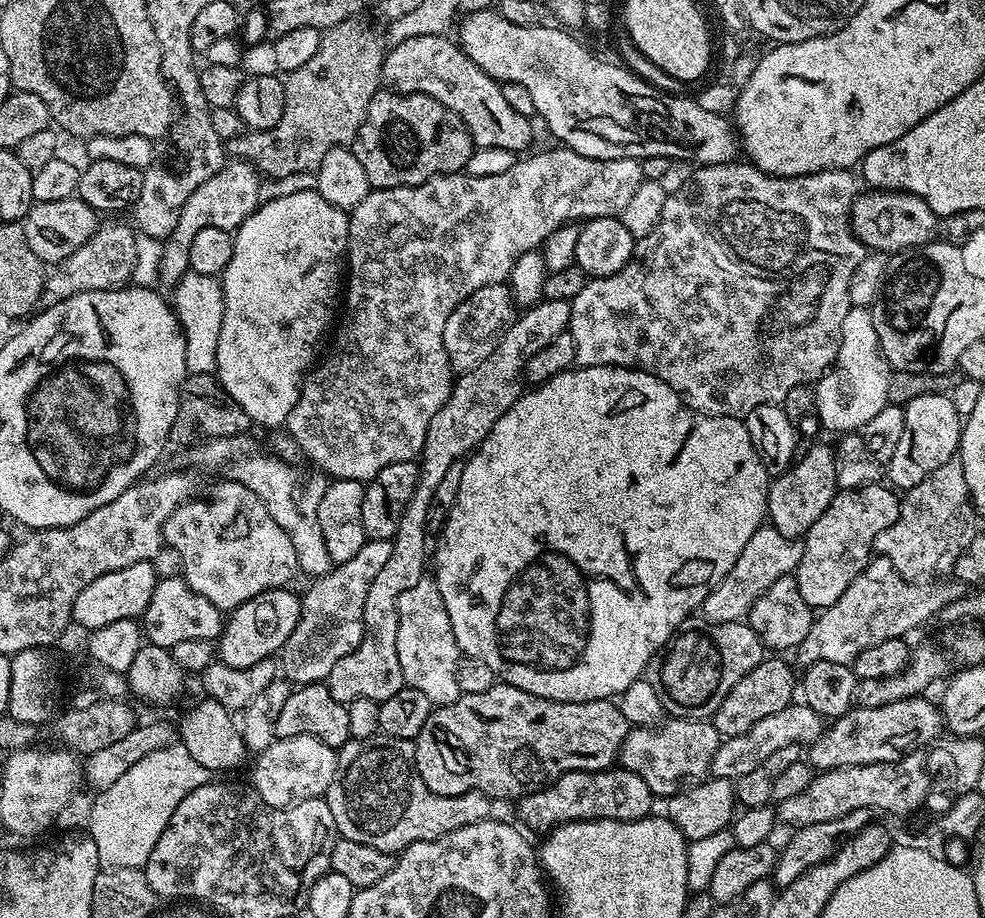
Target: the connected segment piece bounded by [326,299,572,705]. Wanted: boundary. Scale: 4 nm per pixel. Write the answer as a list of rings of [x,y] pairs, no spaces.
[[[541,299],[540,303],[525,307],[496,341],[496,349],[488,355],[486,362],[455,377],[446,406],[430,418],[430,430],[426,430],[426,442],[418,457],[420,477],[414,498],[410,498],[410,506],[406,506],[406,514],[402,514],[402,522],[398,522],[386,566],[378,570],[374,582],[370,582],[370,590],[366,590],[364,637],[353,652],[334,665],[326,681],[330,694],[334,694],[338,702],[348,705],[354,702],[354,698],[381,701],[390,698],[390,694],[398,694],[398,690],[405,687],[402,666],[398,666],[398,594],[402,594],[402,590],[410,590],[414,582],[425,579],[424,563],[430,560],[428,518],[433,511],[435,491],[450,466],[475,452],[486,434],[490,434],[494,422],[498,422],[498,418],[514,406],[522,394],[520,384],[524,363],[538,354],[542,346],[554,342],[558,334],[568,331],[571,313],[571,303],[566,300]]]

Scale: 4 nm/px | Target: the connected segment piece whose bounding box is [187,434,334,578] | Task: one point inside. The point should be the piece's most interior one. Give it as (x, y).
(293, 502)

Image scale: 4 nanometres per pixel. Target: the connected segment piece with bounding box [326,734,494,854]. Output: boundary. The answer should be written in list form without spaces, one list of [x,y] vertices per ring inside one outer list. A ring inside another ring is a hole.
[[[377,734],[365,740],[349,738],[338,750],[334,782],[330,782],[326,799],[330,814],[334,814],[336,831],[350,842],[362,842],[383,852],[399,854],[412,844],[436,840],[462,826],[474,826],[493,815],[493,801],[485,792],[463,792],[443,796],[426,786],[416,769],[416,746],[411,740],[399,740]]]

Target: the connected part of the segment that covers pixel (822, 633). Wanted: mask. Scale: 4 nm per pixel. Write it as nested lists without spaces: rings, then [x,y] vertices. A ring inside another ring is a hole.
[[[873,555],[865,568],[846,586],[846,594],[830,607],[823,609],[813,619],[810,634],[802,638],[794,656],[800,666],[814,662],[838,662],[852,665],[864,650],[878,646],[890,638],[904,638],[919,624],[939,617],[950,602],[965,595],[966,588],[955,578],[940,578],[935,582],[913,582],[902,578],[890,562],[890,558]]]

